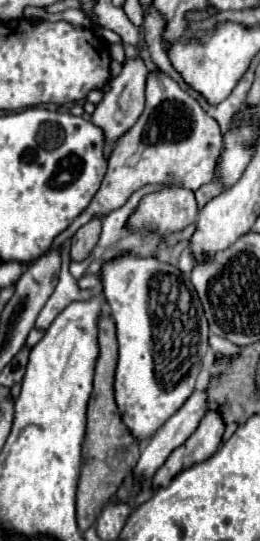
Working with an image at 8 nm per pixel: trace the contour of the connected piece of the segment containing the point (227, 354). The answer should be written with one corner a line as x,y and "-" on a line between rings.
217,335
209,337
209,345
213,349
215,359
233,359
235,355
241,353
241,347
237,347
235,343
229,343
227,339
221,339

